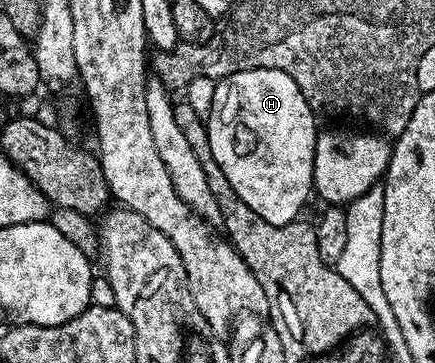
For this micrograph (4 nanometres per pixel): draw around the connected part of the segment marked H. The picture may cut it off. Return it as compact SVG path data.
M251 69L226 75L217 83L217 96L207 116L211 153L219 161L219 169L231 181L231 189L263 221L271 225L287 225L305 207L313 191L313 162L319 128L315 113L307 105L299 85L279 69Z

